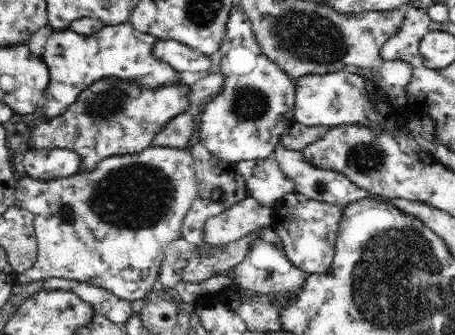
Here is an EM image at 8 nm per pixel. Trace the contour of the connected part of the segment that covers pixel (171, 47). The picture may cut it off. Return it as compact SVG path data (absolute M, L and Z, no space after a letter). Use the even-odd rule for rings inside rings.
M173 39L161 40L155 44L154 53L179 72L209 72L213 68L213 56Z

